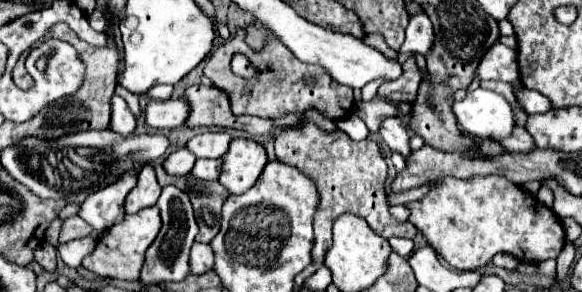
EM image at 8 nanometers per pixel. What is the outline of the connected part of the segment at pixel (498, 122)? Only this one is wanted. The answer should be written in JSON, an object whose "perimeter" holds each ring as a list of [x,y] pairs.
{"perimeter":[[[477,87],[465,95],[465,99],[453,103],[453,113],[459,125],[473,137],[487,137],[503,141],[513,133],[515,111],[509,101],[483,87]]]}

